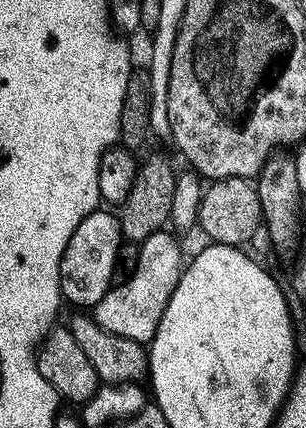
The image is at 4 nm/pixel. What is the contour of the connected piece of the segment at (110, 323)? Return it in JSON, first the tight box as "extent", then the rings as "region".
{"extent":[91,228,183,344],"region":[[[162,228],[140,243],[135,272],[121,286],[113,286],[105,293],[103,300],[92,307],[91,316],[99,328],[111,332],[117,338],[135,340],[142,344],[153,341],[159,320],[163,320],[163,312],[179,284],[183,269],[181,248],[167,231]]]}

